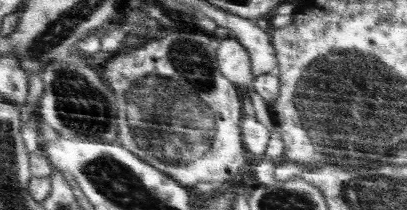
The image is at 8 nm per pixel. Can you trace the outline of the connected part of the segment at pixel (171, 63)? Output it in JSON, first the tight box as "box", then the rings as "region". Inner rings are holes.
{"box":[101,30,247,186],"region":[[[177,30],[177,32],[165,32],[161,36],[154,38],[150,42],[147,42],[144,46],[137,47],[135,50],[129,50],[125,54],[115,54],[117,58],[106,62],[107,68],[101,69],[103,80],[113,88],[117,100],[117,106],[119,106],[119,112],[117,118],[119,118],[119,140],[126,149],[130,149],[138,157],[142,157],[150,165],[155,164],[155,168],[161,172],[167,172],[170,177],[175,176],[175,180],[179,180],[181,184],[187,186],[194,186],[197,182],[227,182],[231,178],[235,178],[241,170],[241,166],[247,162],[245,158],[245,148],[243,148],[243,142],[241,142],[241,130],[239,130],[239,120],[241,120],[241,102],[239,102],[239,92],[235,88],[235,83],[229,82],[227,77],[219,74],[218,68],[218,47],[220,43],[215,40],[215,37],[211,34],[211,38],[207,34],[203,34],[202,30]]]}

